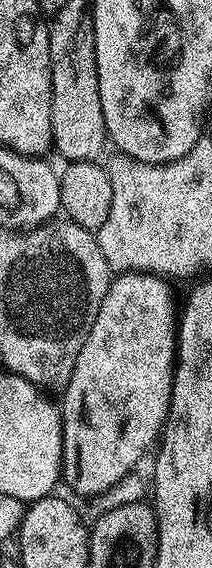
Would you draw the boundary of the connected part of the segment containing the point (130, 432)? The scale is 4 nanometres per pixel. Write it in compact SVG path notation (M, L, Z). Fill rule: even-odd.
M120 273L111 280L108 295L104 295L104 303L100 303L100 311L96 311L96 323L92 323L92 331L88 331L88 339L84 339L84 347L80 347L80 355L76 355L76 363L72 371L72 379L60 397L62 415L62 477L64 485L78 497L93 499L101 493L109 491L114 484L124 479L129 473L139 468L138 460L146 452L155 448L166 428L166 419L170 416L170 400L172 399L172 383L174 382L174 363L178 338L176 336L176 301L170 290L171 282L152 273Z

